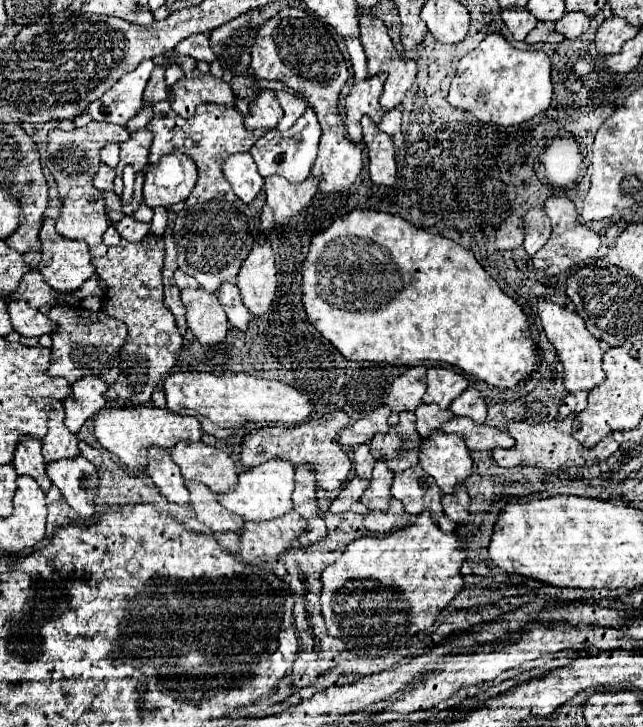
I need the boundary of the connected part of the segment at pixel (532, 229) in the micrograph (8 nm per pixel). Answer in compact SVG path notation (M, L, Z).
M531 208L523 216L523 228L525 228L525 242L523 248L529 256L533 256L549 238L551 234L551 224L549 216L545 214L543 208Z

